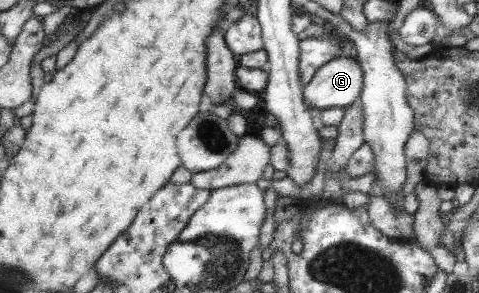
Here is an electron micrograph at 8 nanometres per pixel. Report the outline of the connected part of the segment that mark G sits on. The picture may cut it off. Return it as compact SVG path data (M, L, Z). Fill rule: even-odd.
M334 57L321 65L305 89L306 105L314 109L345 108L363 91L363 73L351 57Z

